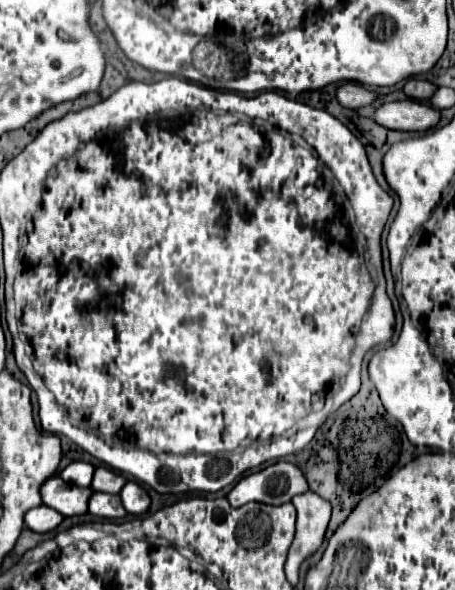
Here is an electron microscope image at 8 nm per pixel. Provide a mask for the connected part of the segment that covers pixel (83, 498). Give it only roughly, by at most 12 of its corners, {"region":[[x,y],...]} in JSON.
{"region":[[57,475],[41,487],[41,499],[63,517],[87,513],[91,489]]}

